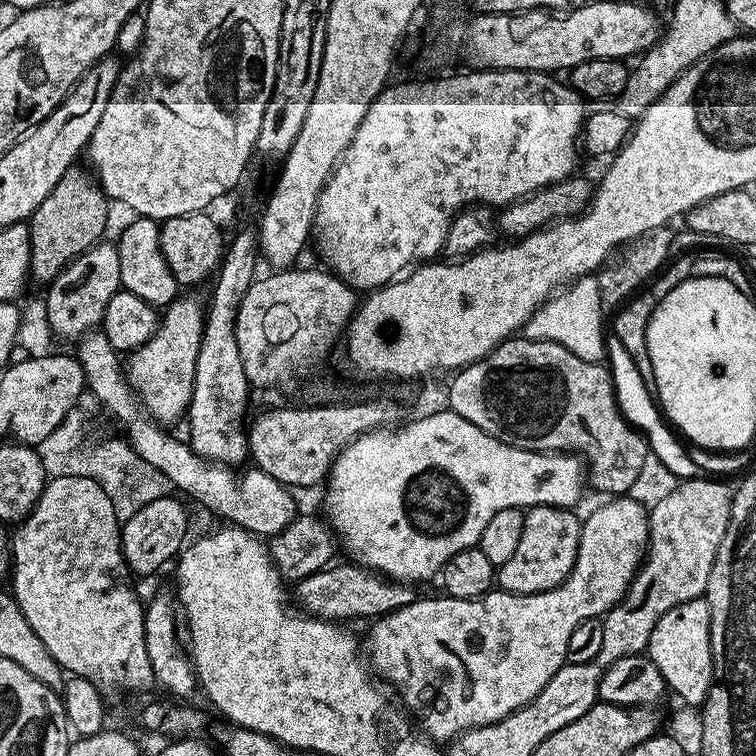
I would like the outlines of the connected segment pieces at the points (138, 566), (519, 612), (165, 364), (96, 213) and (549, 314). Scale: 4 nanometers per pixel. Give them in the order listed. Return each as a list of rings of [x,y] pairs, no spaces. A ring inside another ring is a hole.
[[[167,494],[147,502],[132,518],[123,521],[120,549],[124,552],[124,561],[137,577],[152,576],[167,560],[175,561],[189,535],[190,512],[184,509],[183,499],[175,500],[172,496]]]
[[[620,494],[615,498],[608,498],[605,500],[608,500],[605,504],[598,505],[588,517],[586,515],[583,517],[580,526],[578,554],[574,558],[574,566],[570,570],[568,577],[558,586],[554,586],[545,592],[526,594],[525,596],[519,596],[513,592],[506,592],[503,590],[493,590],[487,592],[484,596],[479,596],[476,600],[463,600],[462,598],[437,594],[433,600],[418,598],[410,606],[402,606],[396,612],[392,612],[388,616],[379,617],[379,619],[373,623],[376,625],[368,632],[368,648],[366,644],[366,659],[373,673],[375,673],[379,679],[391,685],[398,693],[399,699],[400,696],[404,699],[404,702],[402,702],[403,707],[407,709],[409,713],[412,711],[413,714],[420,719],[421,726],[425,728],[423,731],[427,733],[433,741],[451,742],[455,740],[457,736],[461,736],[464,732],[469,732],[472,728],[498,722],[502,718],[514,714],[522,706],[529,704],[542,690],[542,686],[546,686],[546,682],[550,682],[550,678],[554,678],[554,674],[558,674],[558,670],[566,663],[566,646],[568,645],[570,634],[577,628],[578,622],[586,622],[587,620],[603,617],[604,613],[612,609],[612,607],[626,594],[630,582],[634,579],[636,572],[646,559],[648,550],[649,509],[627,494]]]
[[[177,298],[163,309],[156,325],[156,332],[143,344],[142,347],[131,353],[126,364],[126,379],[136,393],[141,405],[146,409],[153,420],[164,426],[172,426],[176,419],[183,417],[188,410],[188,403],[192,397],[192,383],[194,382],[194,370],[198,362],[198,346],[204,329],[205,309],[200,308],[192,300]]]
[[[80,166],[68,168],[66,174],[62,174],[58,186],[54,186],[54,190],[50,190],[50,194],[46,194],[46,198],[42,198],[42,206],[38,206],[38,210],[34,210],[31,220],[27,221],[30,240],[30,266],[28,270],[31,279],[37,280],[41,286],[51,284],[56,275],[70,261],[78,258],[90,246],[101,243],[103,236],[100,235],[108,228],[110,201],[100,189],[99,183],[87,171],[85,172],[80,169]]]
[[[582,276],[578,280],[573,280],[563,290],[557,291],[551,300],[547,300],[524,323],[522,336],[526,340],[558,342],[558,346],[566,346],[566,350],[578,354],[578,358],[600,362],[606,356],[604,319],[606,313],[600,305],[600,291],[596,276]]]

